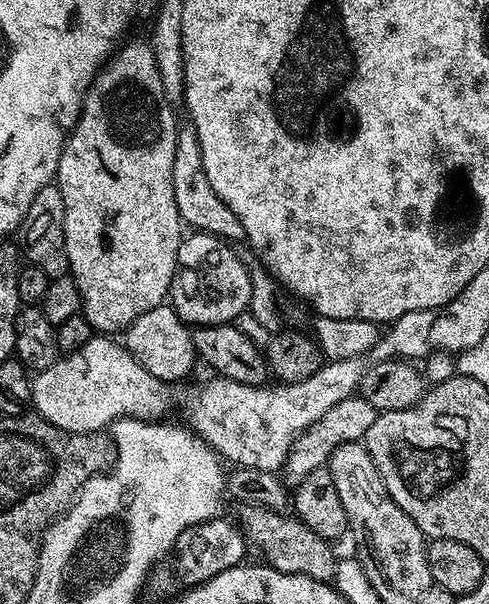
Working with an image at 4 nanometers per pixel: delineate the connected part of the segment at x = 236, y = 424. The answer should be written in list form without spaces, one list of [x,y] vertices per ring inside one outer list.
[[[97,333],[81,344],[76,350],[62,354],[49,368],[36,372],[32,376],[33,407],[36,414],[51,425],[76,435],[92,435],[112,428],[119,419],[144,419],[146,421],[161,421],[169,415],[185,399],[184,422],[203,440],[208,447],[213,448],[222,460],[238,467],[263,469],[264,471],[280,472],[293,448],[293,443],[305,432],[323,413],[329,412],[339,401],[347,401],[347,397],[358,394],[361,378],[367,363],[364,358],[331,359],[322,362],[321,367],[313,376],[298,383],[284,383],[269,387],[262,385],[252,387],[239,381],[209,377],[202,387],[189,387],[164,383],[159,377],[151,377],[139,361],[130,353],[129,348],[117,343],[113,337]]]

